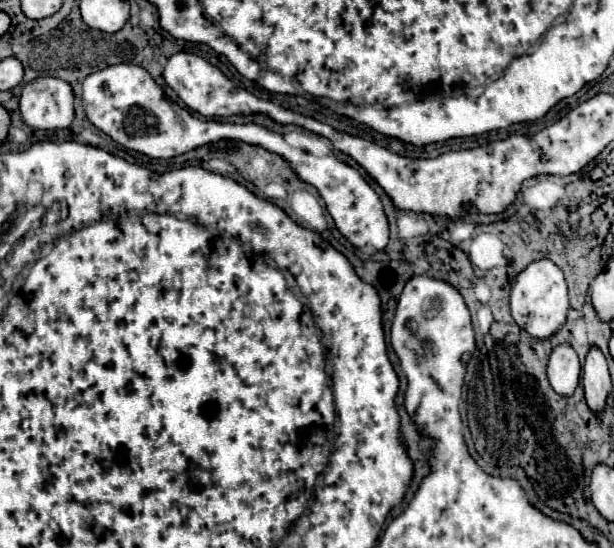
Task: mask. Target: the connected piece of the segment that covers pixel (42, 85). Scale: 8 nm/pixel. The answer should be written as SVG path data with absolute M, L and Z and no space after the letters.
M37 77L23 87L21 117L35 129L65 129L75 117L73 89L57 77Z

